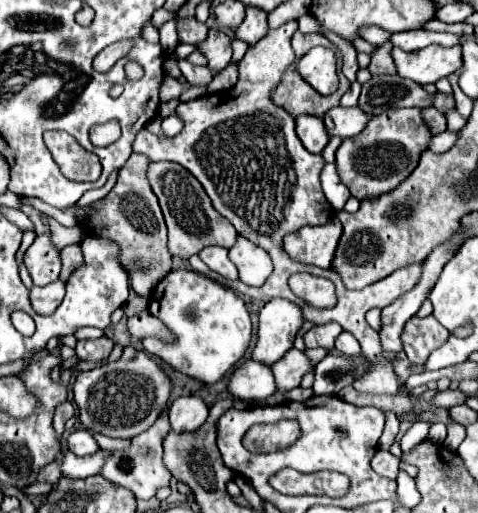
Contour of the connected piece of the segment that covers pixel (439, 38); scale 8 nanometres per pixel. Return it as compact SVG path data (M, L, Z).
M419 29L419 31L405 31L405 33L393 33L391 35L391 43L395 47L401 47L405 51L417 51L423 49L427 45L439 43L439 45L457 45L459 37L451 35L451 33L435 33L435 31L427 31L427 29Z

